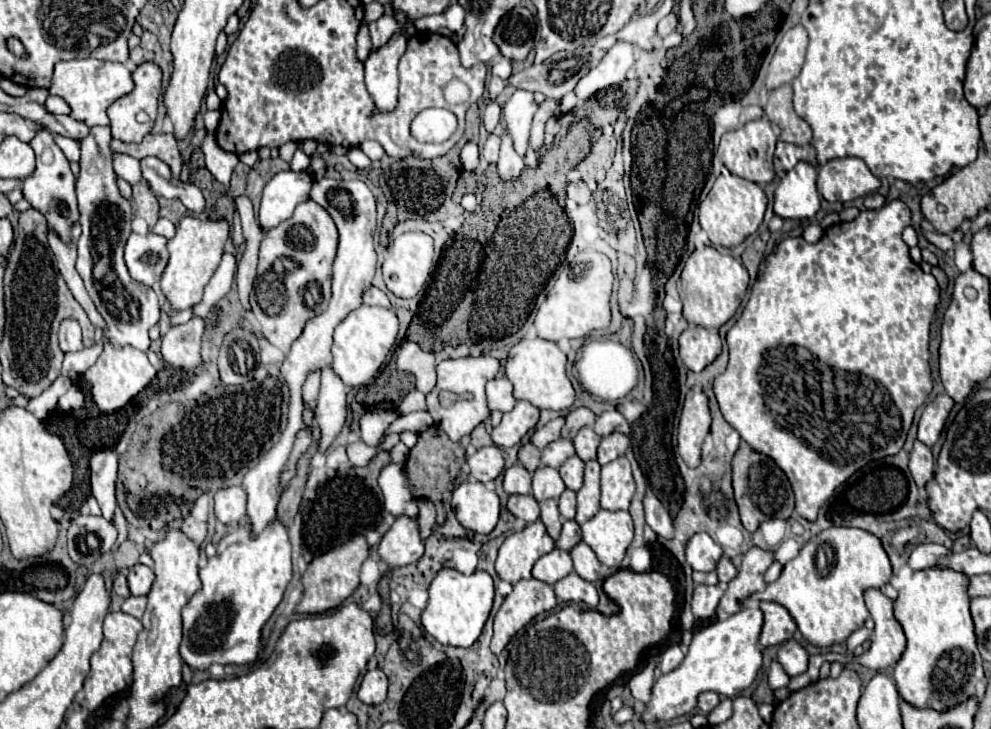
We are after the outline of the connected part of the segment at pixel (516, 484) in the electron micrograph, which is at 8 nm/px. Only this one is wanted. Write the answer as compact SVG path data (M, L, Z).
M514 464L504 472L506 494L530 494L530 482L532 482L530 472L520 464Z

